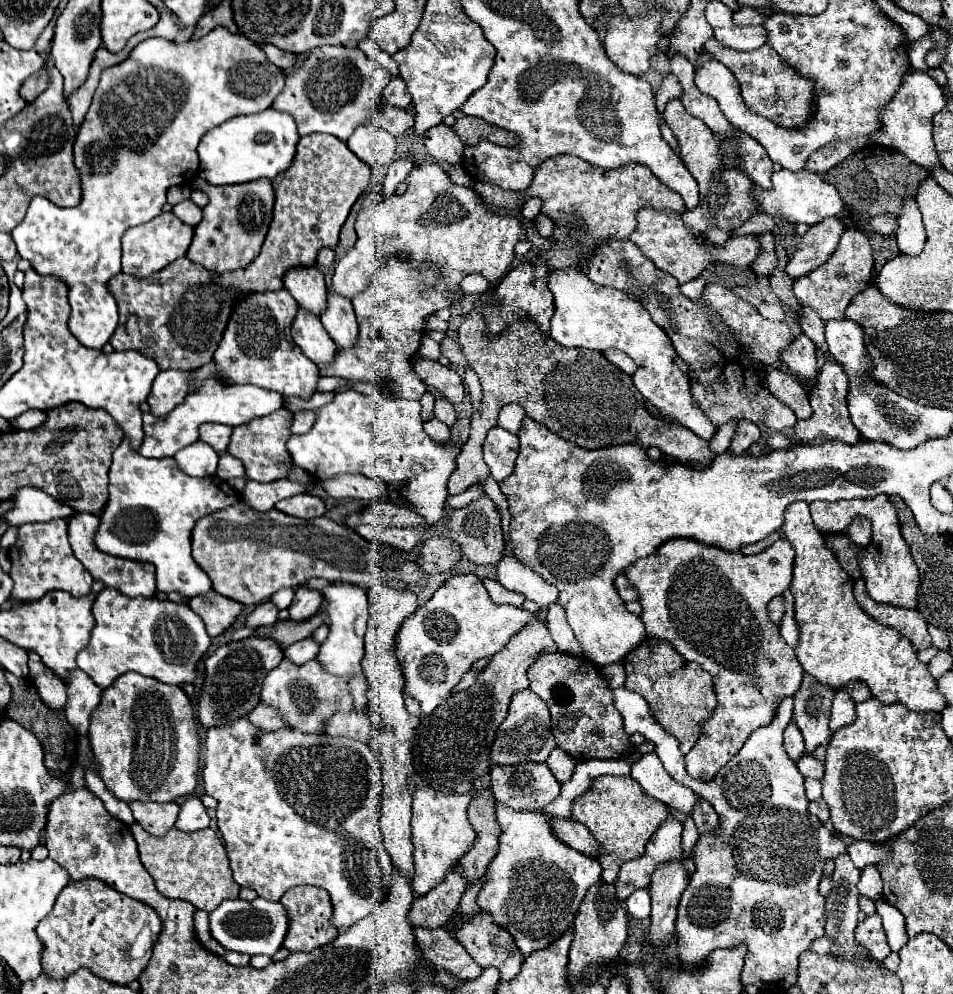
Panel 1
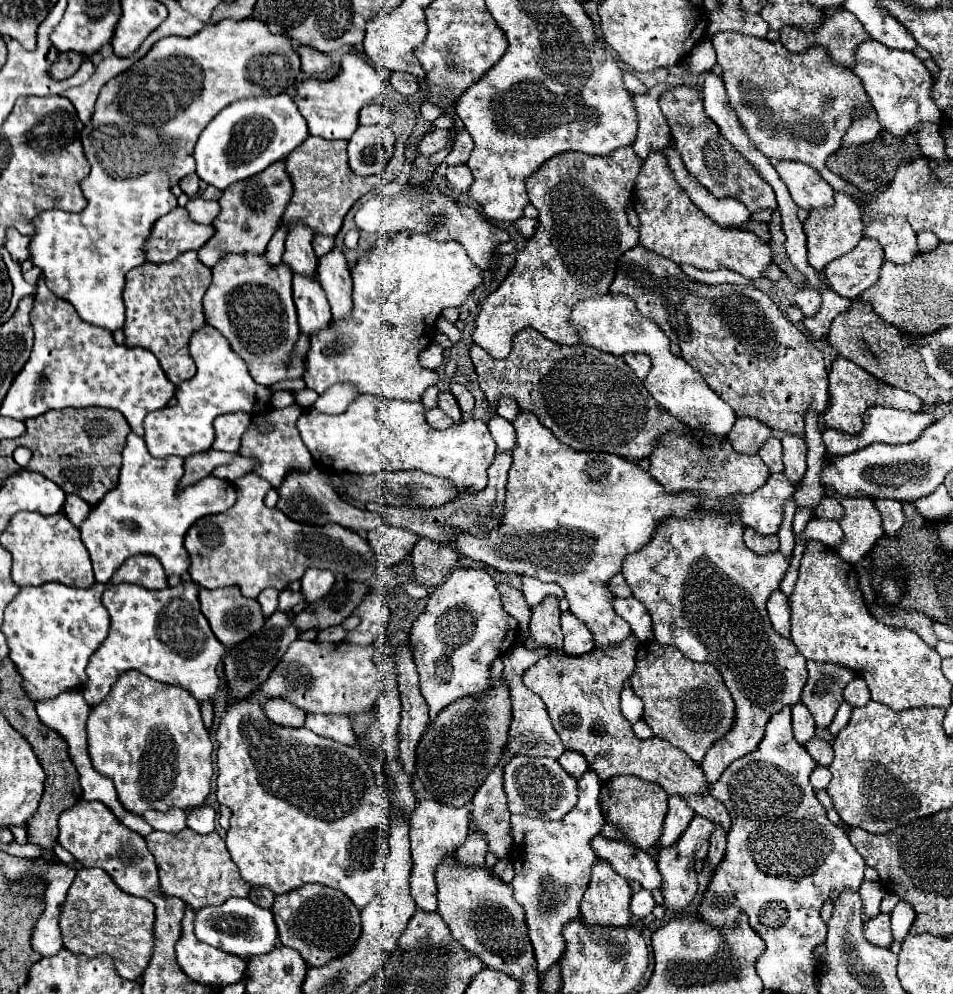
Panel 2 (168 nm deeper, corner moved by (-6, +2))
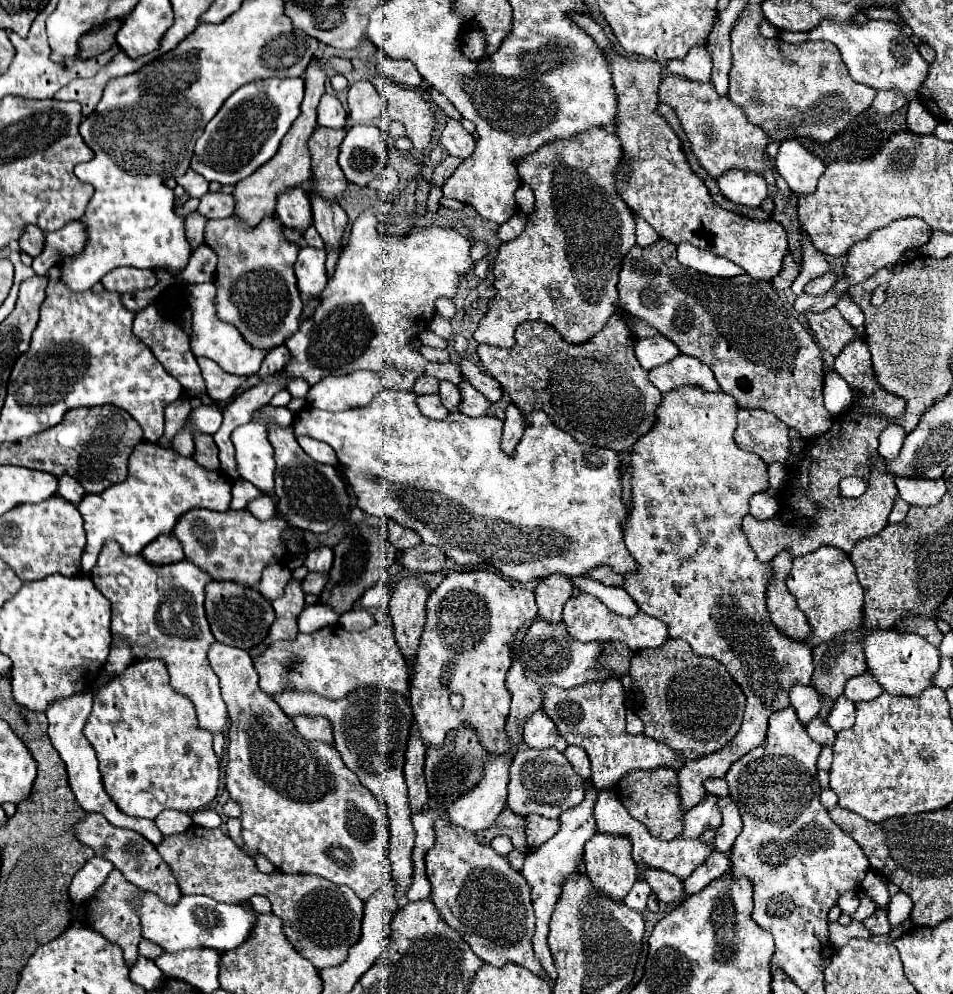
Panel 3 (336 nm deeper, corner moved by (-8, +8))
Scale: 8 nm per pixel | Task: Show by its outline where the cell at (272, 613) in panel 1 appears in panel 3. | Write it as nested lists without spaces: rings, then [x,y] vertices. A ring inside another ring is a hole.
[[[308,572],[308,576],[304,578],[302,586],[304,586],[304,592],[306,594],[320,594],[322,588],[326,586],[328,582],[328,574],[316,574],[316,572]]]

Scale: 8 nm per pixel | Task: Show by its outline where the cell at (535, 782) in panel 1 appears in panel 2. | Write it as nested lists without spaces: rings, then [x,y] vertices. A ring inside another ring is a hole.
[[[514,756],[504,768],[504,792],[508,796],[508,808],[512,814],[524,814],[542,820],[560,820],[568,814],[578,800],[576,780],[552,758],[528,758]]]

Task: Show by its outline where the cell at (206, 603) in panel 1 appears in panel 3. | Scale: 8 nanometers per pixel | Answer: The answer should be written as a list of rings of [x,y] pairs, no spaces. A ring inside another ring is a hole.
[[[214,580],[206,586],[206,618],[218,642],[226,646],[238,646],[242,650],[252,650],[268,636],[268,630],[274,622],[274,608],[258,590],[228,580]]]

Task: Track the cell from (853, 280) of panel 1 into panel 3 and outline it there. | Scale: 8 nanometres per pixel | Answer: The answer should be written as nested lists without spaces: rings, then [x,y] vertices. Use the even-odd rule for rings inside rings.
[[[900,218],[876,232],[870,234],[868,240],[862,240],[858,244],[854,244],[848,252],[848,262],[846,262],[846,276],[850,280],[850,284],[858,284],[864,282],[868,276],[872,276],[876,270],[880,268],[888,268],[894,266],[898,262],[898,258],[908,250],[908,248],[920,248],[922,244],[928,242],[932,234],[932,228],[922,220],[922,218]]]

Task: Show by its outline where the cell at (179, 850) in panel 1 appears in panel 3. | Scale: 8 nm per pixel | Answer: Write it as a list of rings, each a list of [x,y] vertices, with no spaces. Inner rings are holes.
[[[190,826],[188,830],[184,830],[180,834],[166,836],[162,840],[162,844],[158,846],[158,852],[164,858],[164,862],[172,868],[172,874],[176,876],[176,882],[178,882],[182,894],[204,894],[218,902],[226,902],[226,904],[246,902],[254,894],[266,896],[272,902],[272,912],[282,920],[282,932],[288,938],[288,942],[304,958],[308,958],[314,964],[314,968],[318,968],[318,970],[338,966],[340,962],[344,962],[348,956],[348,948],[354,946],[360,938],[364,902],[348,886],[334,886],[332,882],[328,882],[320,876],[308,876],[308,874],[294,876],[294,874],[280,874],[276,870],[272,874],[262,874],[256,868],[254,860],[248,854],[244,854],[232,842],[230,836],[222,834],[220,828],[208,830],[208,828],[200,828],[200,826]]]

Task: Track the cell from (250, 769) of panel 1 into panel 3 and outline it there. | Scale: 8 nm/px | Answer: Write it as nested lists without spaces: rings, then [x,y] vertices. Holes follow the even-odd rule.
[[[214,642],[208,650],[208,662],[212,664],[216,676],[220,678],[220,690],[222,690],[222,700],[228,706],[228,714],[230,714],[230,730],[228,730],[228,766],[226,766],[226,788],[230,792],[230,798],[236,800],[242,806],[242,840],[244,840],[244,848],[248,850],[250,856],[254,854],[264,854],[280,872],[286,874],[316,874],[322,876],[338,886],[348,886],[356,892],[356,896],[366,902],[388,878],[392,878],[390,874],[390,862],[388,862],[388,838],[390,838],[390,822],[388,822],[388,814],[384,810],[384,806],[380,804],[380,800],[366,790],[354,772],[350,772],[340,754],[336,752],[336,748],[332,744],[324,744],[324,742],[312,742],[306,740],[304,736],[298,734],[298,730],[292,726],[292,720],[280,710],[280,706],[272,700],[272,696],[264,694],[258,686],[258,674],[252,666],[252,658],[246,650],[240,648],[230,648],[224,646],[220,642]]]

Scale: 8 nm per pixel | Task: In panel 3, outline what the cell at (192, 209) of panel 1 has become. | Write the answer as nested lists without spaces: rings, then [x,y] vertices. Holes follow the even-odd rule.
[[[206,192],[200,198],[198,212],[204,218],[228,218],[234,214],[234,194],[224,194],[224,192]]]

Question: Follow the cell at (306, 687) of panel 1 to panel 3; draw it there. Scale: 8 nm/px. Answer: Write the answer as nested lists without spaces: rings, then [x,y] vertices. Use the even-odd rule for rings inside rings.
[[[336,624],[312,634],[298,634],[294,640],[272,642],[262,654],[254,656],[254,666],[260,676],[260,690],[270,696],[282,690],[308,690],[338,700],[370,684],[380,684],[400,694],[406,694],[410,686],[408,664],[396,646],[392,628],[386,624],[376,624],[364,632],[348,632]]]

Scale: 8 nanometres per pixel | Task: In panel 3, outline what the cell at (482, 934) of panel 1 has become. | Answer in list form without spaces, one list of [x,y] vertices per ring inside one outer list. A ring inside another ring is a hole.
[[[444,818],[436,820],[434,832],[436,842],[426,852],[426,874],[432,884],[430,900],[448,926],[458,930],[486,964],[504,966],[514,962],[542,976],[542,966],[532,950],[534,910],[526,878],[512,870],[508,860],[496,854],[492,846],[480,844],[472,832]]]

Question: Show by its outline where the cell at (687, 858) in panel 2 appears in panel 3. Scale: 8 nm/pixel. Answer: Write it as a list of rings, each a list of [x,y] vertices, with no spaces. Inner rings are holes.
[[[708,794],[700,804],[690,808],[684,816],[684,838],[698,838],[706,828],[718,828],[722,824],[722,812],[718,798]]]

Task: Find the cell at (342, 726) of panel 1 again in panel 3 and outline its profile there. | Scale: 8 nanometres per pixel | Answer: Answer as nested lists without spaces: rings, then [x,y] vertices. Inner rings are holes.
[[[296,716],[296,718],[292,718],[292,722],[294,722],[296,730],[298,730],[304,738],[332,744],[330,722],[324,720],[322,716]]]

